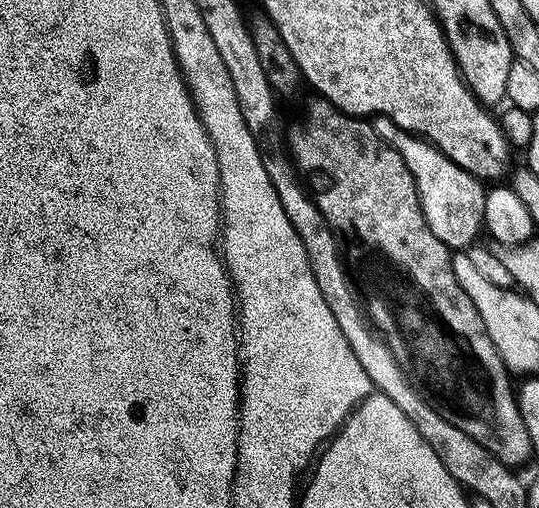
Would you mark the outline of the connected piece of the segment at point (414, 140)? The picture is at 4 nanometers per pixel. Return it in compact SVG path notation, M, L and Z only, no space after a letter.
M375 116L371 123L375 134L379 134L379 138L383 138L401 155L403 162L407 162L407 170L411 170L417 183L423 214L427 218L427 226L431 226L431 234L435 234L435 238L439 238L439 242L443 242L451 250L468 250L474 247L486 227L486 185L457 166L451 158L444 156L434 144L405 132L391 118Z

